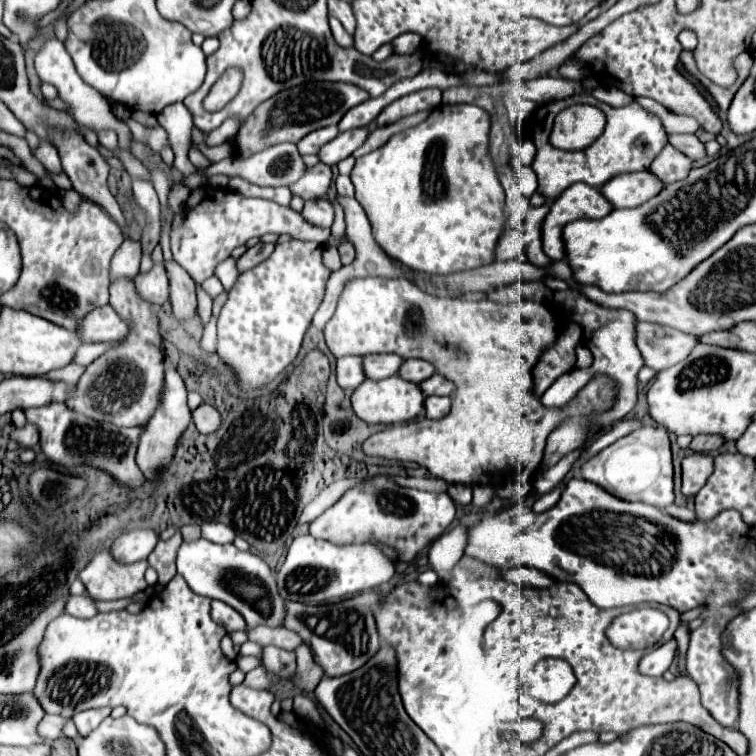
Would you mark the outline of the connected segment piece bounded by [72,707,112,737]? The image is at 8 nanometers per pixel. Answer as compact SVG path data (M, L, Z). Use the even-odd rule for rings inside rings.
M100 707L100 709L90 709L90 711L82 711L82 713L76 713L72 717L72 721L76 723L78 731L82 737L86 737L88 733L92 733L108 715L112 713L110 707Z

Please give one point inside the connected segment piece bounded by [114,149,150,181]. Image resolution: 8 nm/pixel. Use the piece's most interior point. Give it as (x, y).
(133, 166)

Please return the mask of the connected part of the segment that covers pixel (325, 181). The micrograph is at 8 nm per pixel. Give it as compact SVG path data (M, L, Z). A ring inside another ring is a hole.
M318 163L318 165L306 169L304 175L300 177L300 181L292 183L290 187L312 187L312 193L326 195L330 183L332 183L332 171L330 171L330 167L324 165L324 163Z

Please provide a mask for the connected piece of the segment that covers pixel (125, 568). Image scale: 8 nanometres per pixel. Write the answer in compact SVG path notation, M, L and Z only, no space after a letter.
M106 547L92 557L92 561L80 571L78 577L92 599L112 601L144 591L148 587L148 583L144 581L146 567L146 561L122 565L112 557L110 549Z

